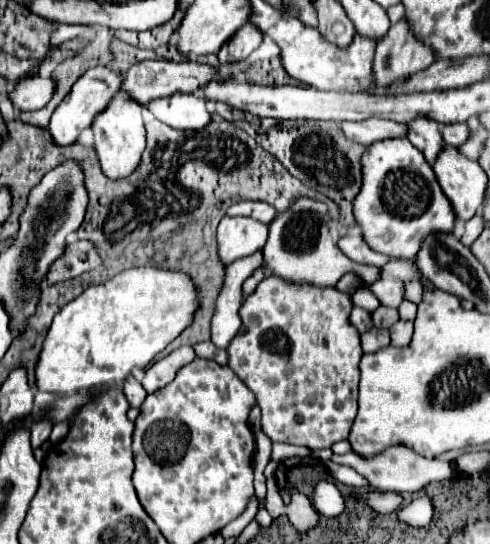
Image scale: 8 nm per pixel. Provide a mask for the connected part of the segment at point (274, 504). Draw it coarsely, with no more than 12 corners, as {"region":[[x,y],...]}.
{"region":[[273,469],[265,471],[267,477],[267,511],[271,517],[285,513]]}

